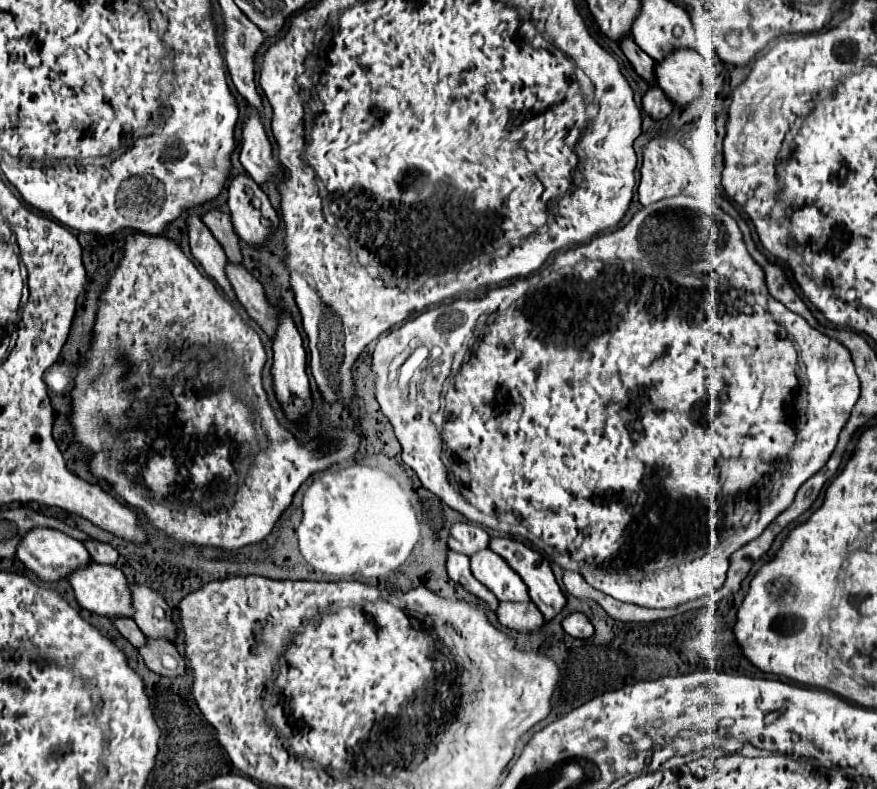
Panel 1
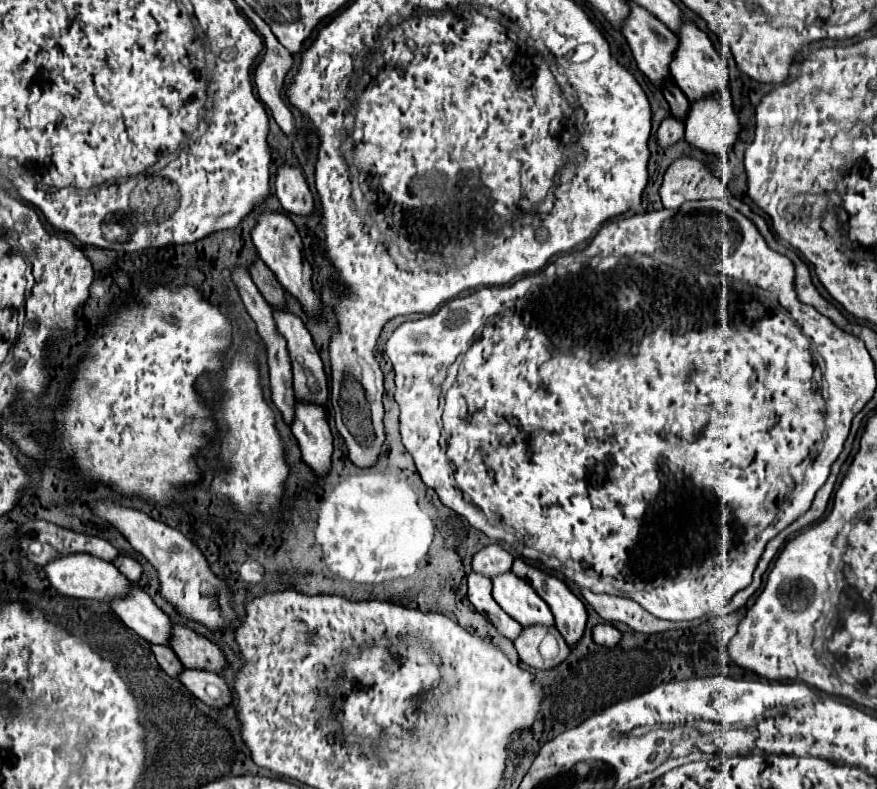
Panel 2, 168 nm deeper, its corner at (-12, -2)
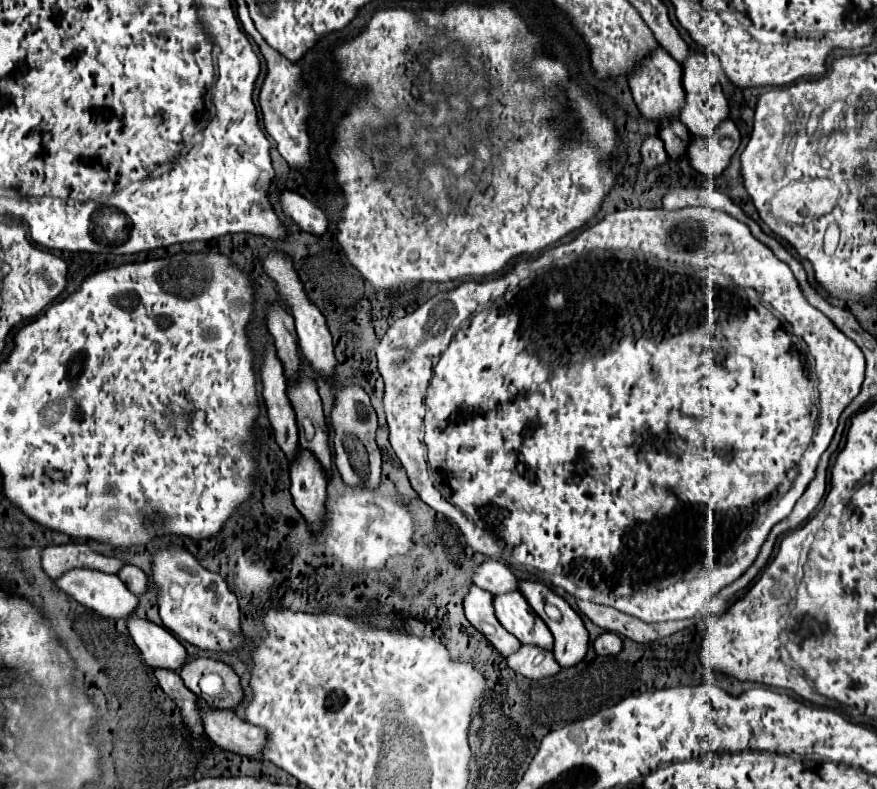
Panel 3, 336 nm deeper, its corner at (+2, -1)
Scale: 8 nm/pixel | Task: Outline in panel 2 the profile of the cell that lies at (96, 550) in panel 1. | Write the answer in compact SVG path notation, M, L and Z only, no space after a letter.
M118 555L118 557L112 561L112 565L114 565L122 575L126 575L132 583L136 583L136 581L140 579L140 575L142 575L140 563L138 563L136 559L128 557L128 555Z

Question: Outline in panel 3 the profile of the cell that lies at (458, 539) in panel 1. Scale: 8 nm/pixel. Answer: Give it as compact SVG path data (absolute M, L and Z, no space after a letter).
M488 560L480 564L474 574L474 584L488 590L494 596L518 590L518 578L512 574L512 570L506 564L498 560Z

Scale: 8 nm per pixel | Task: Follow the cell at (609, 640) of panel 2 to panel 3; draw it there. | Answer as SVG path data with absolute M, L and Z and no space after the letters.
M604 632L594 640L594 650L600 656L616 656L622 650L622 640L612 632Z

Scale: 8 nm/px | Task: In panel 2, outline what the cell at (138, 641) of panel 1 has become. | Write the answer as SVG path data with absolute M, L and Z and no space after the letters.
M150 645L150 647L152 647L152 653L156 655L158 665L160 665L170 677L176 677L178 671L182 669L182 663L180 663L180 659L174 655L174 651L172 651L168 645Z

